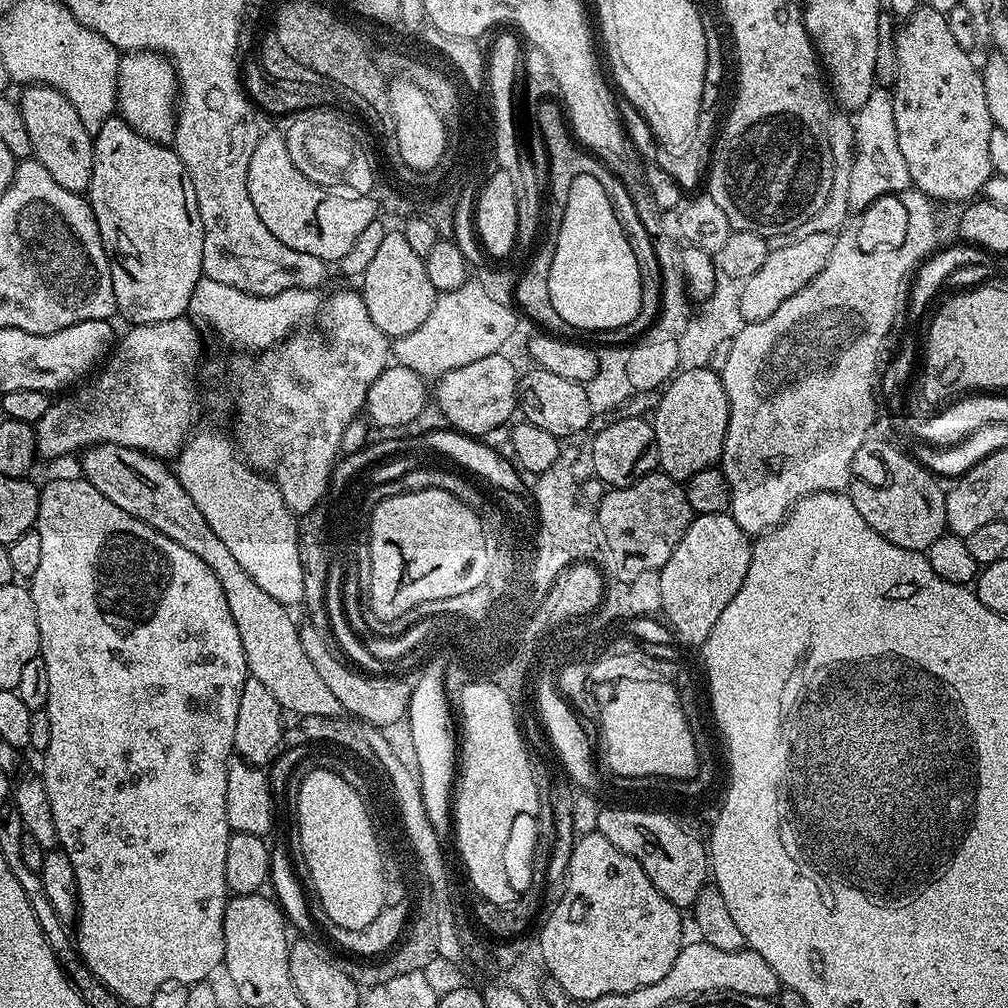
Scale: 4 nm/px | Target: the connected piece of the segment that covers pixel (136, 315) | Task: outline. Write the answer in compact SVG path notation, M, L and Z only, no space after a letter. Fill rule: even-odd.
M116 114L104 121L94 136L92 153L94 170L86 199L98 222L102 246L108 251L117 313L121 317L124 315L132 326L170 322L184 316L188 312L194 286L202 279L204 227L202 214L198 214L198 198L194 198L194 182L190 182L190 174L182 158L178 158L175 147L148 140Z

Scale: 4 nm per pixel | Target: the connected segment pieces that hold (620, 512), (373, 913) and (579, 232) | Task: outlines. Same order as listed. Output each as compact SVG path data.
M657 470L635 480L630 486L608 488L605 493L600 504L595 505L595 510L598 526L602 526L602 538L606 538L606 558L612 562L611 579L629 582L642 571L660 569L670 554L674 554L674 546L682 542L682 534L686 534L694 515L690 502L686 502L683 483Z
M315 769L312 773L305 776L305 780L300 786L300 790L295 796L294 805L296 805L296 824L300 827L300 836L298 835L298 847L304 856L304 864L308 868L307 879L312 880L311 887L318 894L318 898L324 907L324 916L334 921L338 926L346 926L346 930L362 930L362 926L370 926L374 918L384 909L384 860L381 856L381 848L377 844L372 844L372 832L368 832L368 820L364 820L364 808L360 808L360 802L363 799L355 787L351 788L349 781L332 772L330 769Z
M585 172L575 173L570 182L570 194L562 206L561 228L558 230L557 244L554 250L554 262L548 272L548 281L550 282L550 302L554 302L554 310L558 310L558 318L562 318L562 322L566 322L569 329L572 330L581 328L584 332L597 332L597 334L609 332L618 326L629 324L638 314L638 306L642 306L640 279L638 278L638 261L634 259L634 250L630 250L630 242L626 242L626 234L618 222L618 214L614 214L614 206L608 197L608 189L602 186L602 182L598 182L598 178L594 178Z

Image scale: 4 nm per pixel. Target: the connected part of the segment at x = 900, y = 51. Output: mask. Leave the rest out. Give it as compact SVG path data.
M921 6L901 24L904 25L896 32L896 88L893 87L891 93L894 102L894 126L898 126L898 150L902 150L902 158L906 158L906 170L910 170L912 188L915 191L924 192L934 202L941 202L940 200L971 201L983 193L984 183L994 175L990 166L990 134L994 125L990 118L990 106L986 106L986 90L981 69L968 57L971 56L969 49L958 46L958 42L954 42L945 13Z

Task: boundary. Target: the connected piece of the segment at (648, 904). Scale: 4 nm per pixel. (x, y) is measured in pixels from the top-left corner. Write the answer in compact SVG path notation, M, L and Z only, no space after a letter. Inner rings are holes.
M601 832L586 833L577 839L569 865L572 868L572 889L569 889L557 917L552 916L551 923L538 940L547 975L578 1002L638 990L642 986L650 986L650 982L658 982L658 978L666 978L686 940L684 924L680 921L681 909L656 889L654 882L646 878L646 870L642 870L634 858L606 842Z

